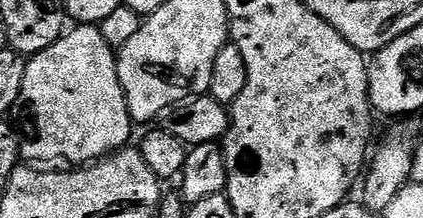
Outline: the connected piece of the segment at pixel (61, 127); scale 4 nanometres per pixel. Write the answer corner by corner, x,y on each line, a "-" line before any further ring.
80,24
64,31
59,41
37,55
30,57
25,66
25,82
17,108
21,125
21,156
27,162
43,162
50,156
64,156
75,162
94,162
110,156
120,148
128,147
133,129
127,99
119,81
117,52
105,42
98,26

